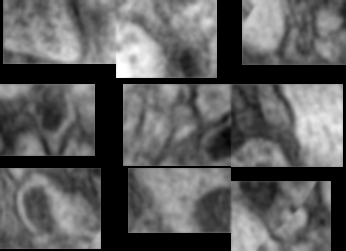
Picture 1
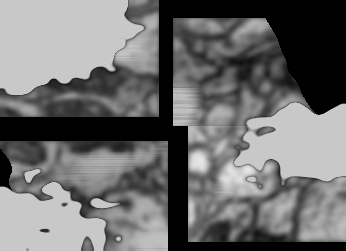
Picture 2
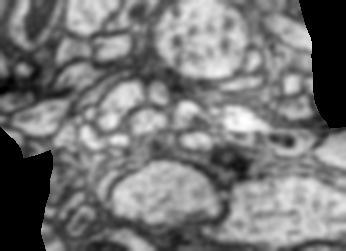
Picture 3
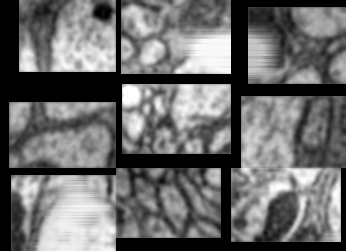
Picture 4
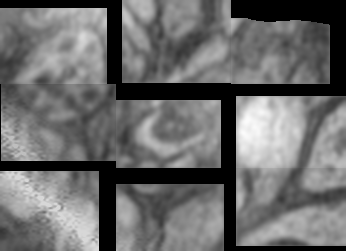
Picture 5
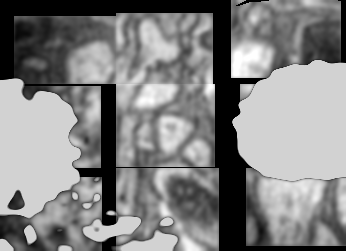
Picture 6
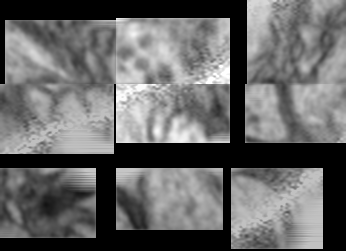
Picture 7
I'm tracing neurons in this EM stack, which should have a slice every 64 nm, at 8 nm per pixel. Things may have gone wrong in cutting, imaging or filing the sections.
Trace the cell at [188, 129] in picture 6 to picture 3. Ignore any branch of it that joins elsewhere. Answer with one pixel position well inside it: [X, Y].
[148, 123]

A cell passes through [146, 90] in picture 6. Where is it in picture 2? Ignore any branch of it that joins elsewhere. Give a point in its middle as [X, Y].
[196, 161]

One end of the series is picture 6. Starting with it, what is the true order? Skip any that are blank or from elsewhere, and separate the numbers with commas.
6, 5, 7, 3, 1, 4, 2

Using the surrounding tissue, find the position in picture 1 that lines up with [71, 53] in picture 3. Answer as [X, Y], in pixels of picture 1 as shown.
[184, 120]

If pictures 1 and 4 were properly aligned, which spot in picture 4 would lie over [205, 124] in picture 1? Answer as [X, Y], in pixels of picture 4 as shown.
[125, 196]

